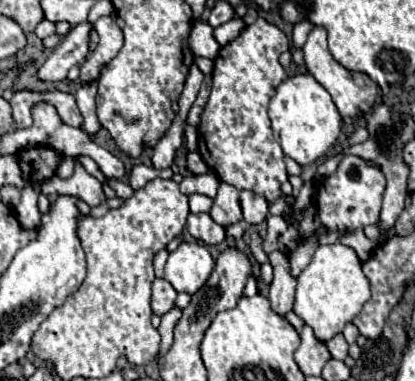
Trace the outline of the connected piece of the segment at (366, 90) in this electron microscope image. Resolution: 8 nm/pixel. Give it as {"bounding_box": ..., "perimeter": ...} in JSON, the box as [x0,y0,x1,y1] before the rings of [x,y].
{"bounding_box":[302,26,378,122],"perimeter":[[[316,26],[310,32],[310,36],[308,36],[308,40],[306,40],[306,44],[304,44],[302,50],[304,50],[304,62],[306,62],[308,74],[314,76],[328,90],[328,94],[332,96],[332,100],[334,100],[334,104],[336,104],[336,108],[338,108],[338,112],[340,112],[340,116],[342,116],[344,122],[348,118],[352,118],[352,116],[360,116],[360,114],[366,114],[366,112],[372,110],[374,100],[378,96],[378,84],[372,82],[370,78],[366,78],[366,74],[358,74],[358,72],[346,70],[344,66],[340,66],[332,58],[332,54],[328,52],[326,30],[324,28]]]}

